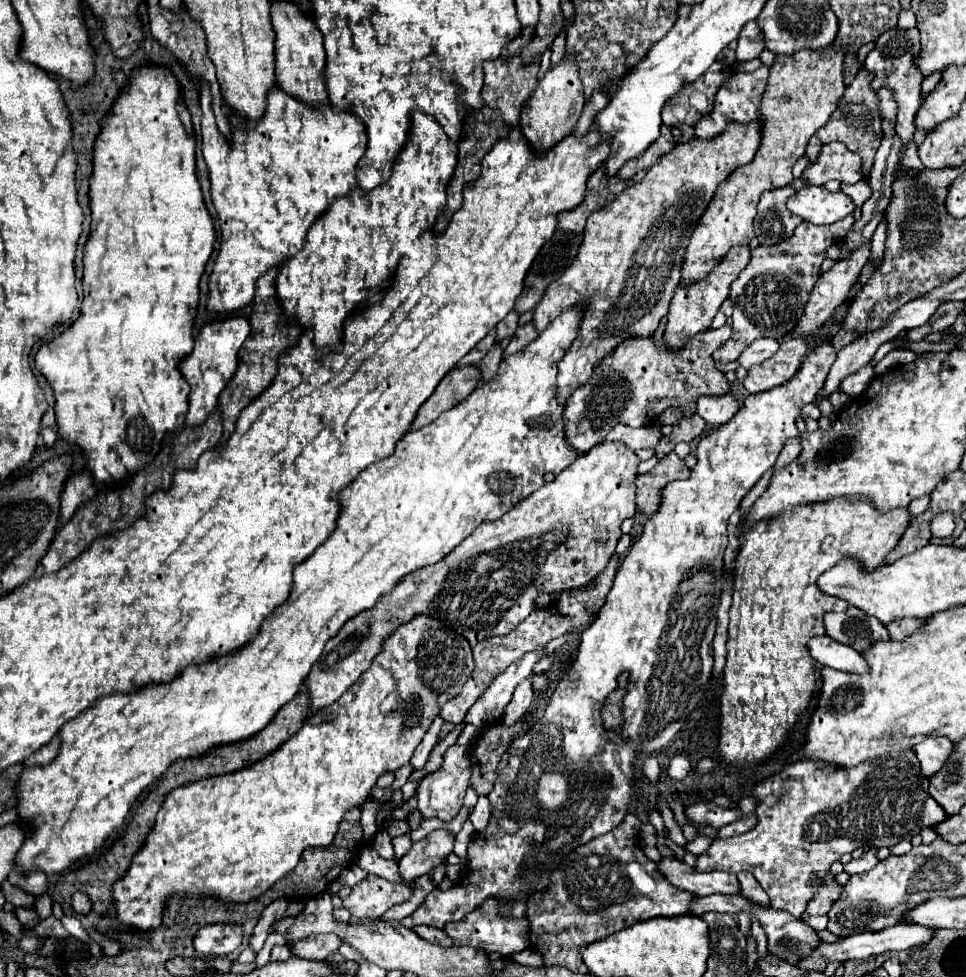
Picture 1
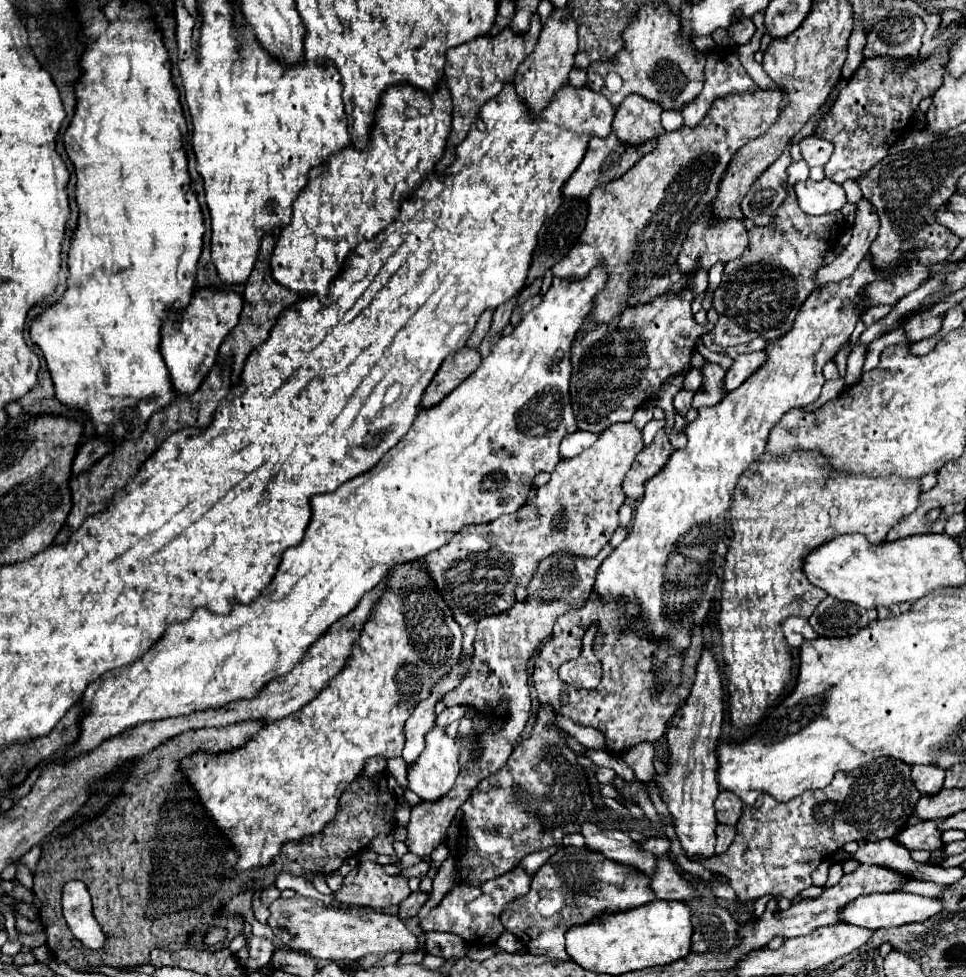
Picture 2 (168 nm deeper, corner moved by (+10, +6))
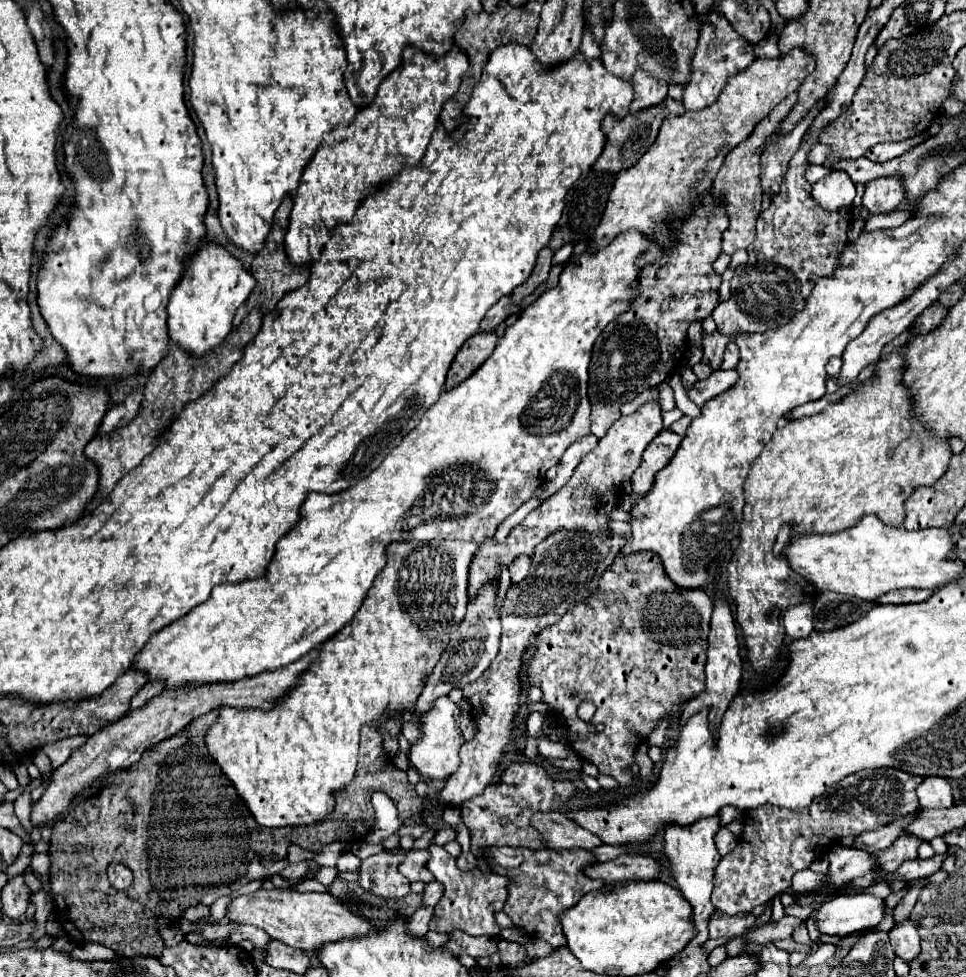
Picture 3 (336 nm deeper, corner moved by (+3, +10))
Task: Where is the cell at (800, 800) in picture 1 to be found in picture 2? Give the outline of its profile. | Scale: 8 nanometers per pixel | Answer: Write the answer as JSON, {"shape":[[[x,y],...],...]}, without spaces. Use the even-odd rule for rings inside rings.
{"shape":[[[880,757],[850,773],[836,773],[834,781],[824,791],[806,791],[790,803],[780,803],[770,795],[760,795],[754,805],[742,807],[740,825],[736,825],[738,833],[730,849],[722,853],[722,857],[714,855],[702,861],[702,865],[706,865],[708,871],[728,879],[730,887],[736,893],[736,903],[742,907],[764,895],[794,899],[802,889],[808,889],[812,885],[810,875],[820,865],[820,861],[830,853],[842,849],[844,843],[892,839],[914,813],[914,805],[918,799],[920,793],[910,779],[910,767],[898,759]]]}

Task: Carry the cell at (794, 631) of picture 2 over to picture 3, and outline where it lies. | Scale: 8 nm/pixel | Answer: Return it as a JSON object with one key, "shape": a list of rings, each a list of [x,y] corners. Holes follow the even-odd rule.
{"shape":[[[809,603],[789,607],[783,615],[783,627],[791,639],[807,637],[813,631],[813,607]]]}

